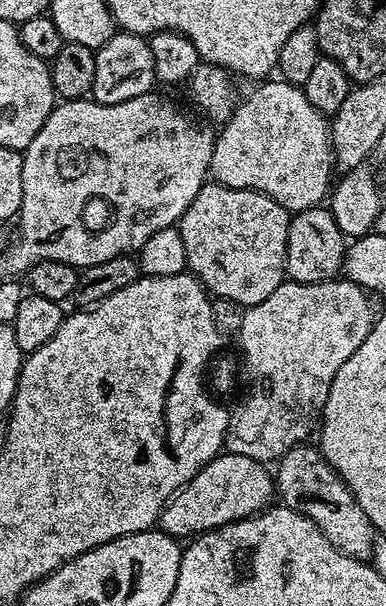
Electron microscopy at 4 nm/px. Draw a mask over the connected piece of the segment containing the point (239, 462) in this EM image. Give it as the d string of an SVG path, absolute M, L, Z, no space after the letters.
M222 452L166 502L161 509L159 526L172 538L189 540L209 530L226 526L229 522L260 514L274 498L275 478L266 463L251 460L251 456Z

